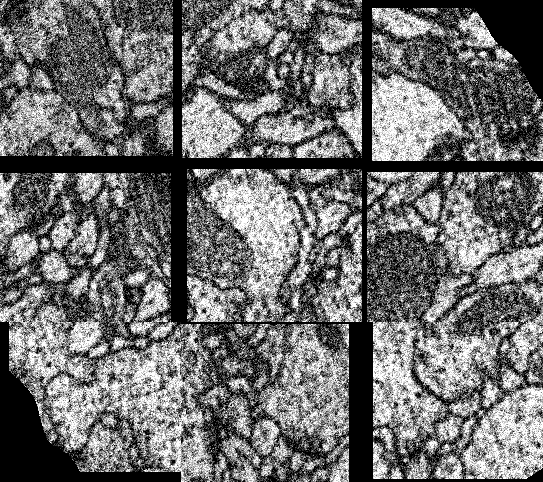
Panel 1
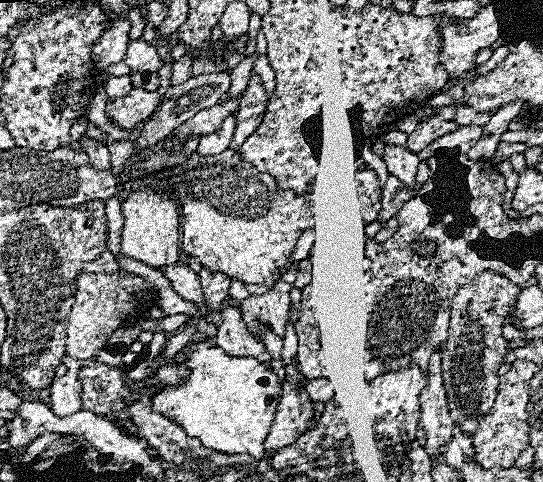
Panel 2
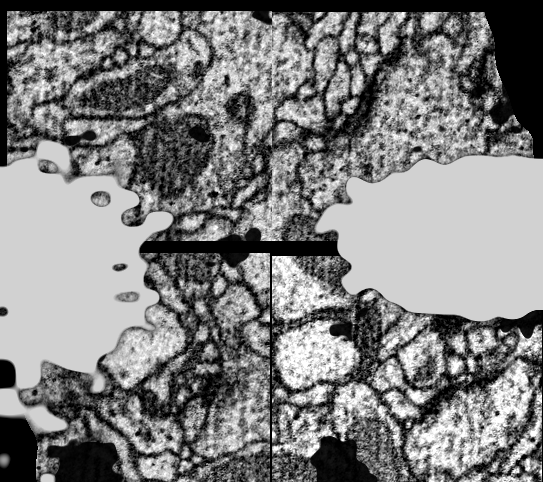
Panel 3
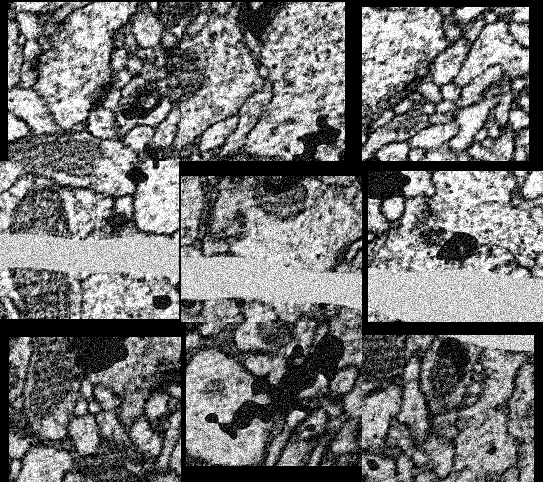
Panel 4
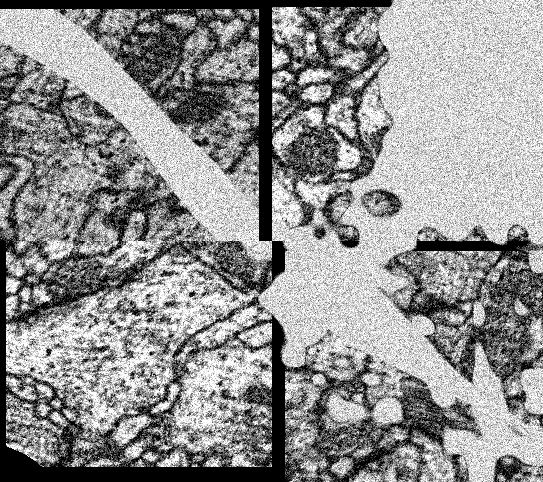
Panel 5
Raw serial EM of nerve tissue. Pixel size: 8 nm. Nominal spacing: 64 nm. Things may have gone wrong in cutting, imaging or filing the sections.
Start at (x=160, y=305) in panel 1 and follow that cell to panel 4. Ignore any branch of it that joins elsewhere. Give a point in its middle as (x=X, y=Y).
(x=213, y=138)

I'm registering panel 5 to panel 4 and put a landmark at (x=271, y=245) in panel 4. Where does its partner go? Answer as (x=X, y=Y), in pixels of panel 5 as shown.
(x=287, y=218)

